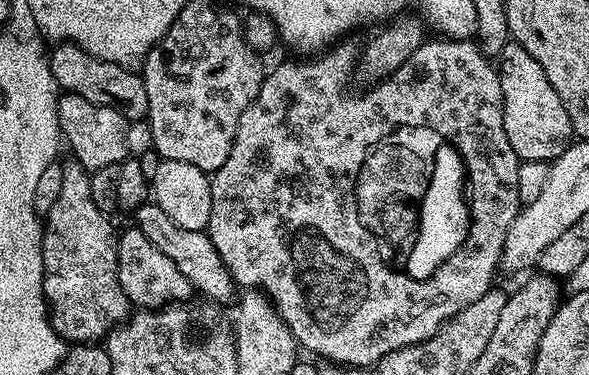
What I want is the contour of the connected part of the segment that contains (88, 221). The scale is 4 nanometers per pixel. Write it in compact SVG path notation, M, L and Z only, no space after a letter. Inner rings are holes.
M75 161L65 162L62 166L62 190L54 205L46 213L46 222L43 224L44 236L42 237L42 261L44 262L44 298L48 300L50 318L61 339L72 345L92 345L103 340L113 327L124 322L130 314L130 304L122 285L118 281L118 253L116 252L117 228L112 228L109 216L98 205L94 205L94 197L90 197L90 172L81 163Z

